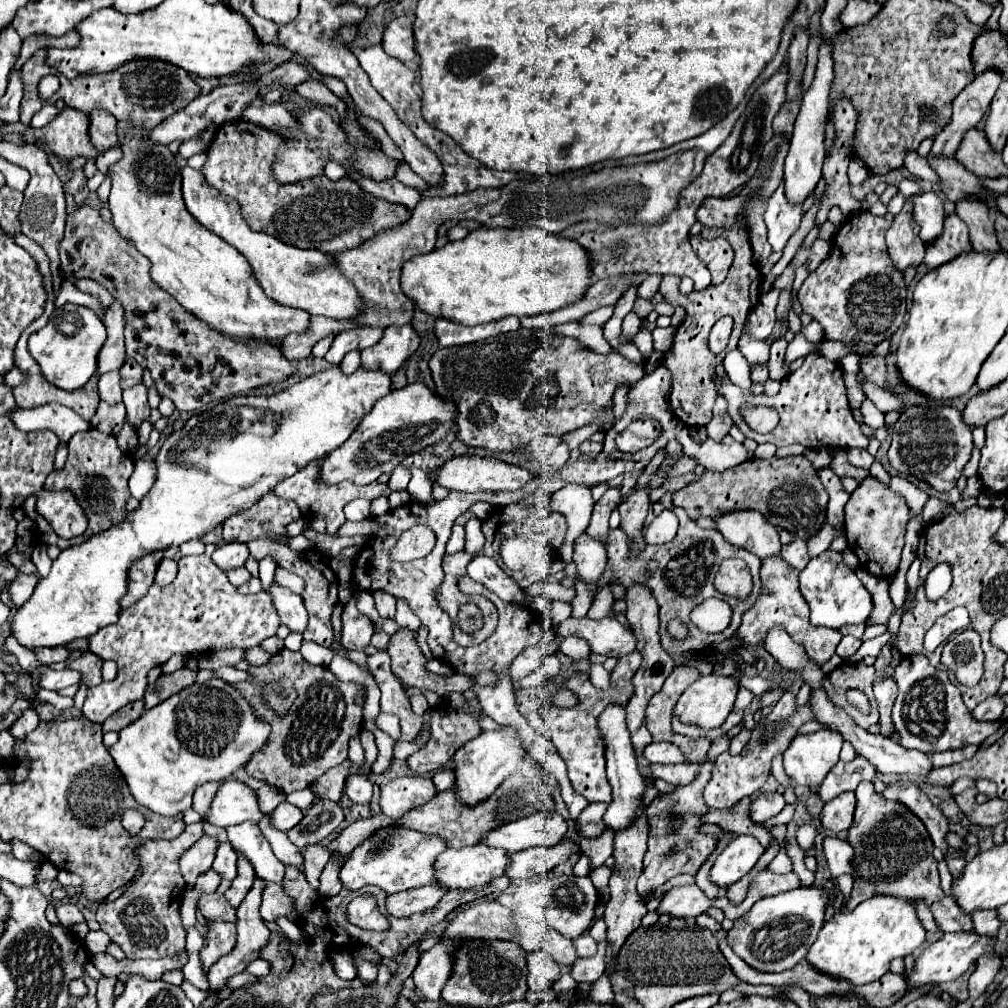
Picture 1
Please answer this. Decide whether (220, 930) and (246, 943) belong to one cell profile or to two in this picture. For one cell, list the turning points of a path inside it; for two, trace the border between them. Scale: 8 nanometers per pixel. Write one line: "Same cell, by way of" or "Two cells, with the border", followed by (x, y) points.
Two cells, with the border (208, 971), (210, 969), (210, 966), (215, 964), (215, 961), (218, 961), (222, 956), (228, 955), (235, 948), (237, 938), (236, 922)

